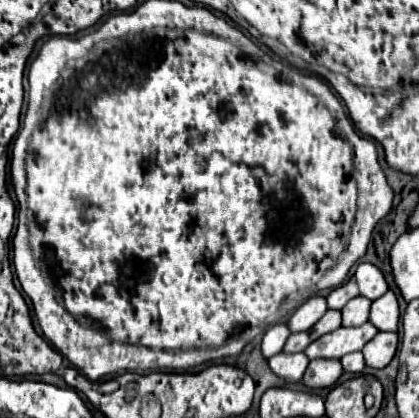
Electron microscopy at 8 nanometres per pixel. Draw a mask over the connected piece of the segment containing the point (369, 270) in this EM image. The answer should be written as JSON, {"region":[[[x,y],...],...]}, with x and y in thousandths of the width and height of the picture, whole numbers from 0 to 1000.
{"region":[[[857,629],[852,648],[847,648],[847,667],[852,667],[857,706],[876,711],[885,720],[909,711],[928,691],[924,677],[919,677],[914,653],[895,634],[885,634],[885,629]]]}

